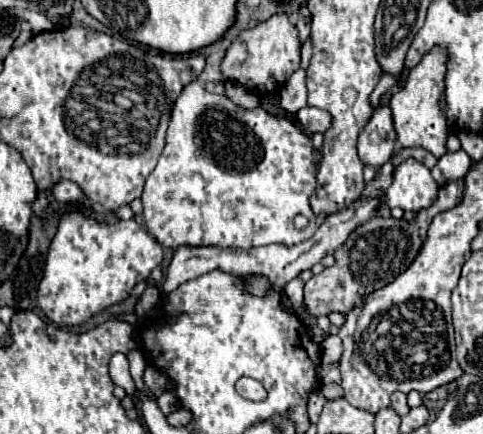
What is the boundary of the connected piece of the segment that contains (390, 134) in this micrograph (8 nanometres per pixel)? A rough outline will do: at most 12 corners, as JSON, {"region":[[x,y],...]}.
{"region":[[389,107],[359,135],[359,159],[379,169],[395,149]]}

